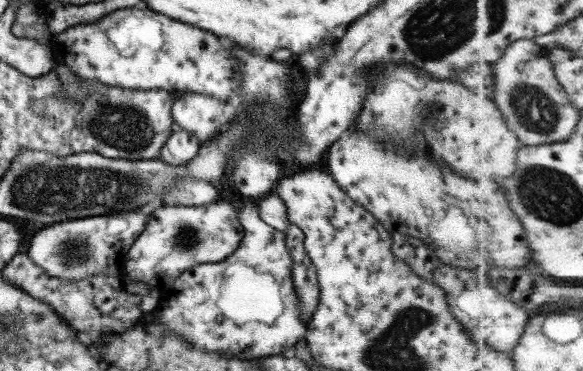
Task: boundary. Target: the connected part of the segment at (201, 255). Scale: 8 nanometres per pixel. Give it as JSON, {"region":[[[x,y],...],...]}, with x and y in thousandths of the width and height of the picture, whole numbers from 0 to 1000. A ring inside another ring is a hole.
{"region":[[[389,544],[353,555],[273,558],[250,588],[249,615],[216,685],[208,717],[218,749],[283,787],[312,733],[346,706],[379,706],[400,682],[415,647],[417,617]]]}

